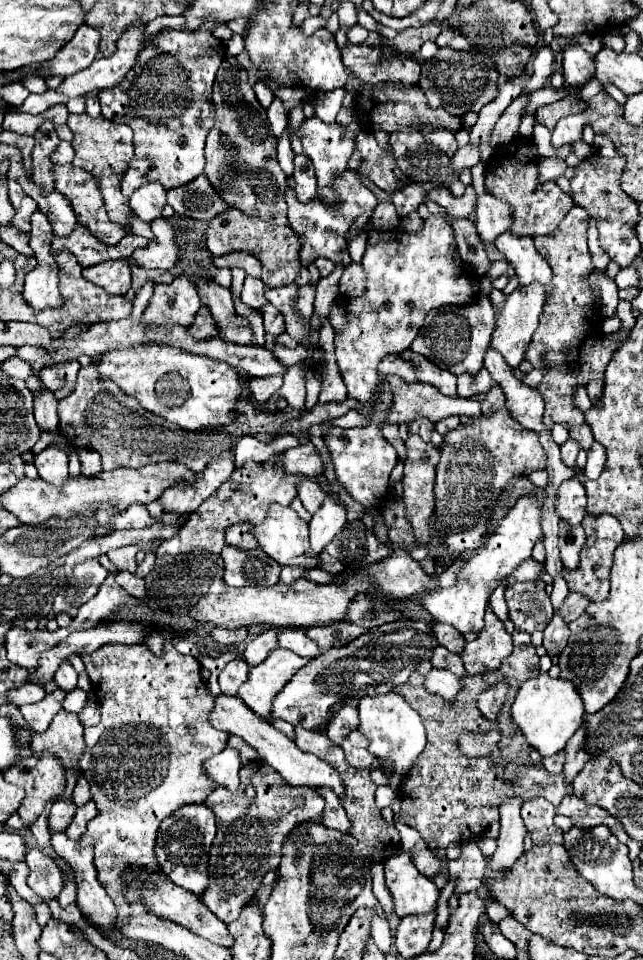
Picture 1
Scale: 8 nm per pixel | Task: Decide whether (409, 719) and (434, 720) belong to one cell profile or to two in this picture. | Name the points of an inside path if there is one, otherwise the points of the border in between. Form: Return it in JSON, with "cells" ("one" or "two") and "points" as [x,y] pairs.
{"cells":"two","points":[[394,690],[403,696],[407,704],[419,714],[426,728],[427,743],[425,749],[419,756],[419,759],[414,761],[413,767],[408,774]]}

